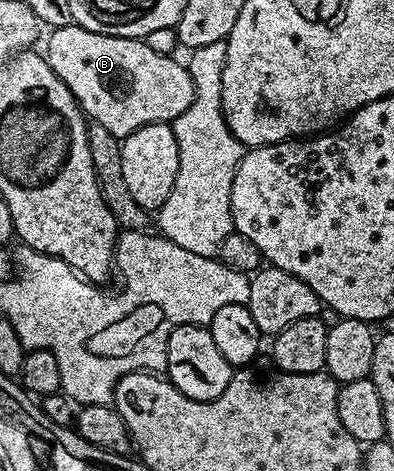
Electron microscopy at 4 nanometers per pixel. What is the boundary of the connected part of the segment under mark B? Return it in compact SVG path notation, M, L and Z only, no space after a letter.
M77 25L68 27L56 27L49 32L50 40L46 43L46 51L44 50L44 58L49 67L56 73L56 77L60 77L60 81L64 81L64 85L68 85L68 89L74 94L74 100L77 101L79 107L82 108L87 120L100 122L109 133L117 137L125 137L136 133L136 129L140 129L144 125L152 125L153 123L173 124L176 117L180 117L180 113L184 113L184 109L188 109L188 105L192 105L192 97L194 96L194 86L192 85L192 77L190 76L190 68L185 62L177 63L174 55L165 55L164 53L156 53L152 49L148 49L145 41L140 39L125 39L124 37L112 37L111 35L101 35L100 33L92 33L88 29Z

